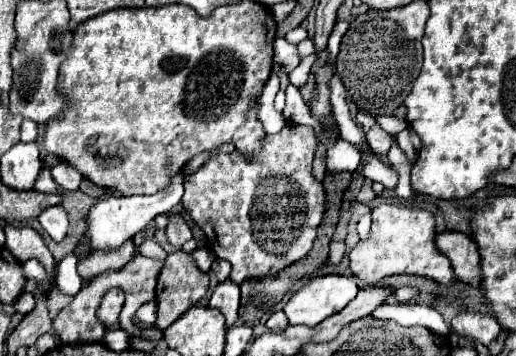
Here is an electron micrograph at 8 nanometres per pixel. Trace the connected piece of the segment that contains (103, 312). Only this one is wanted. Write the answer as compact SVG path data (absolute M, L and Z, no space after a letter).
M111 289L105 299L101 301L99 309L97 309L97 317L99 321L109 329L113 327L117 321L119 321L119 313L123 309L123 301L125 301L125 295L121 293L121 289Z

